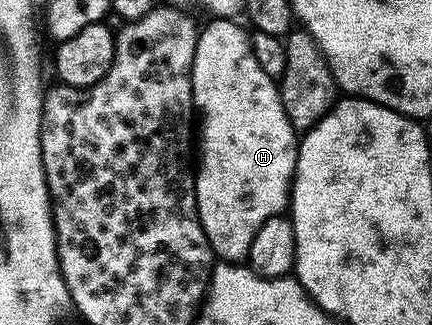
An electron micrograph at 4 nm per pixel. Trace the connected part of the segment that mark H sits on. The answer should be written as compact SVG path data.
M215 17L210 21L214 22L210 22L207 26L203 25L201 27L198 35L198 43L196 44L196 56L192 64L194 104L200 111L200 118L202 114L202 163L197 163L196 166L194 191L196 192L196 204L198 205L200 224L208 236L210 246L214 249L215 255L219 259L238 264L249 255L250 249L252 248L252 240L256 236L256 232L260 232L264 220L277 218L287 209L291 198L292 183L294 181L294 169L298 163L298 144L300 138L294 129L294 125L290 123L290 117L286 114L286 109L282 103L282 91L279 83L275 79L270 78L268 72L264 72L264 68L260 66L260 60L254 55L254 43L251 35L249 33L246 35L237 26L237 21L219 17Z

